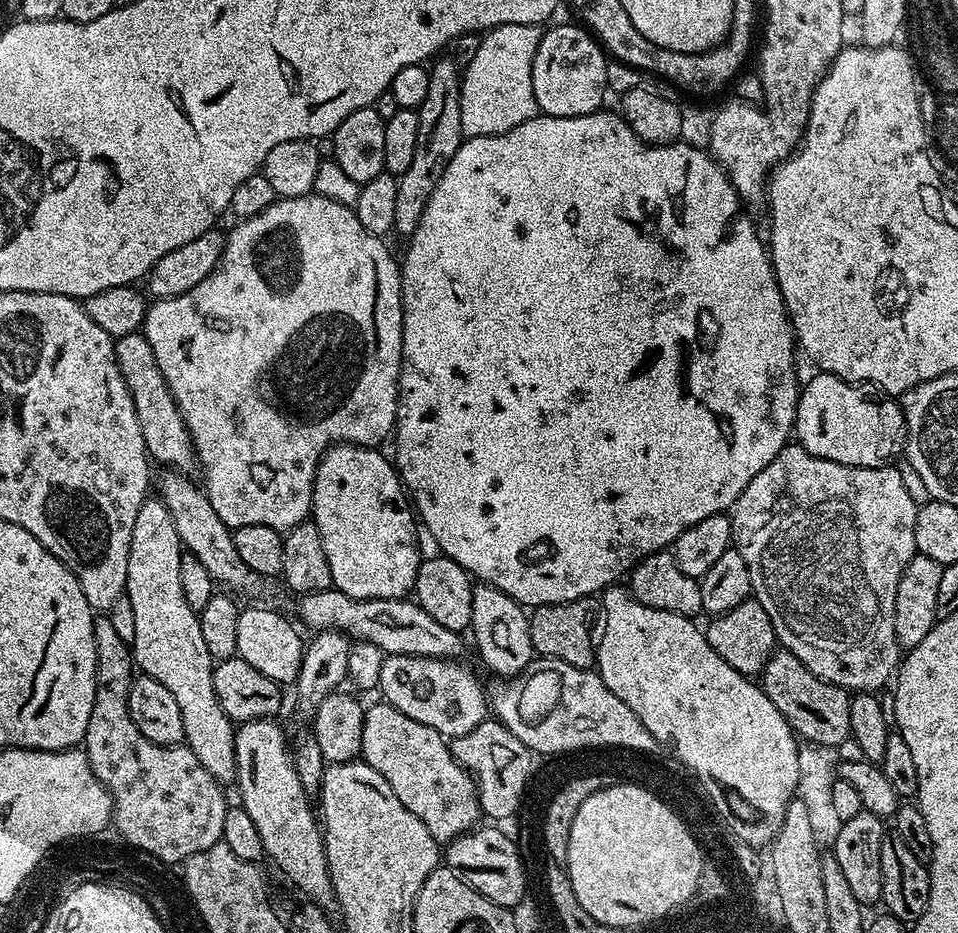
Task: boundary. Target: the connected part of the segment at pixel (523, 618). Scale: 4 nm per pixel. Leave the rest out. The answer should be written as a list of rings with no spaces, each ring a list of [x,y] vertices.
[[[477,583],[473,587],[474,614],[470,636],[476,639],[480,660],[500,678],[511,678],[524,671],[525,666],[534,659],[530,642],[529,613],[514,598],[502,594],[489,584]]]

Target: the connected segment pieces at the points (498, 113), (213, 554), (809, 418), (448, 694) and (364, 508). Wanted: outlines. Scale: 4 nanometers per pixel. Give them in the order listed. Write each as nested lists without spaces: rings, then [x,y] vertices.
[[[503,24],[487,29],[479,37],[480,45],[468,65],[463,65],[460,82],[465,137],[501,136],[537,116],[532,67],[541,35],[535,24]]]
[[[164,470],[161,473],[158,498],[174,518],[174,530],[178,530],[181,545],[191,555],[196,556],[202,562],[202,566],[206,566],[206,570],[210,570],[217,585],[225,584],[226,587],[233,588],[228,589],[233,593],[241,592],[244,596],[257,596],[260,599],[257,601],[260,602],[272,602],[279,594],[280,588],[282,592],[281,581],[250,570],[250,566],[246,566],[246,562],[238,558],[238,550],[234,550],[232,532],[222,522],[222,518],[218,518],[214,506],[210,506],[210,498],[203,487],[199,483],[194,484],[188,480],[190,478],[187,475],[175,470]]]
[[[817,371],[816,377],[800,389],[800,401],[796,403],[794,436],[801,448],[818,458],[838,462],[855,468],[883,468],[891,465],[896,455],[906,448],[906,429],[903,407],[887,395],[873,394],[863,387],[848,383],[829,372]]]
[[[385,655],[380,675],[379,695],[387,703],[416,722],[433,727],[442,737],[455,738],[470,734],[474,726],[483,722],[490,712],[486,684],[456,658],[439,660],[433,656]]]
[[[334,444],[320,459],[320,465],[316,471],[316,481],[312,491],[311,519],[318,526],[318,534],[322,534],[322,547],[326,550],[326,562],[330,562],[330,574],[332,583],[337,592],[345,592],[350,598],[359,600],[403,600],[415,589],[418,566],[422,559],[420,548],[416,545],[416,528],[418,532],[418,520],[414,515],[413,505],[410,503],[409,493],[400,483],[400,474],[396,471],[395,463],[388,460],[376,448],[364,448],[360,444]]]

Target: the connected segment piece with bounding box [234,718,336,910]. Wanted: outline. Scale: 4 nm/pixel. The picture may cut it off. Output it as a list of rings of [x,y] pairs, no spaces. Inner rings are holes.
[[[275,719],[250,720],[236,728],[236,778],[235,787],[240,787],[240,804],[264,847],[264,852],[280,867],[284,876],[292,879],[292,884],[300,892],[309,896],[313,905],[325,910],[333,907],[336,891],[332,889],[332,879],[328,869],[328,859],[324,849],[324,834],[321,821],[314,811],[313,801],[302,790],[302,782],[298,782],[298,770],[292,761],[293,753],[290,744],[284,741],[284,732],[276,725]]]

